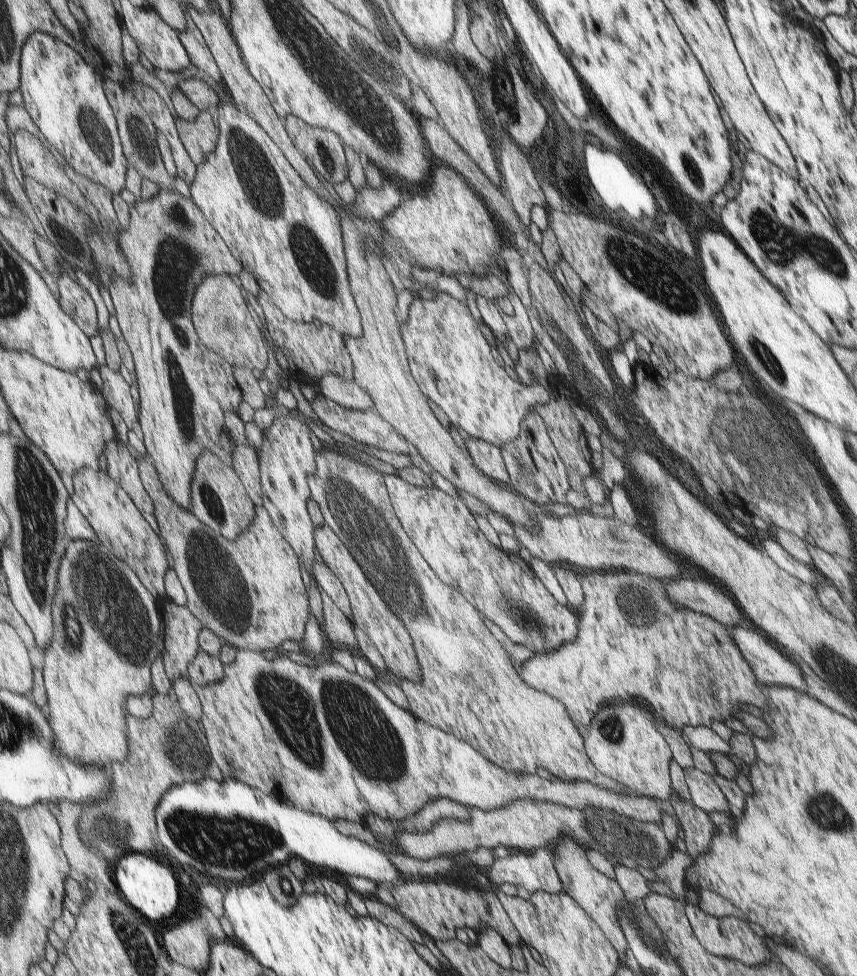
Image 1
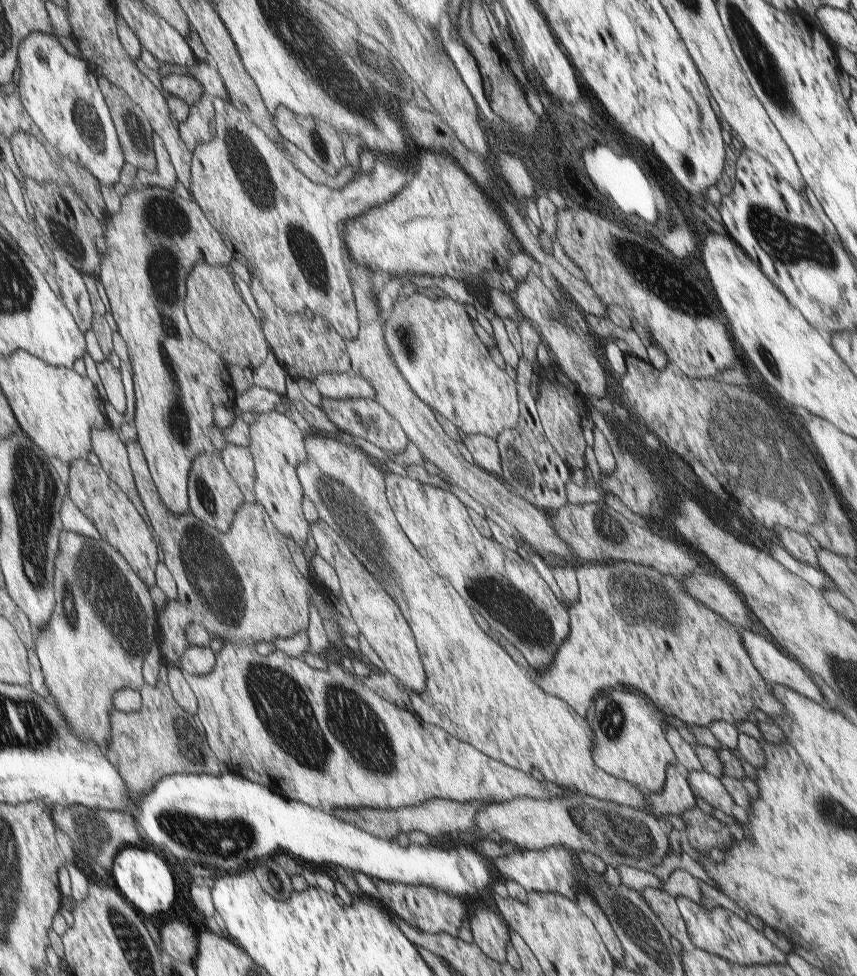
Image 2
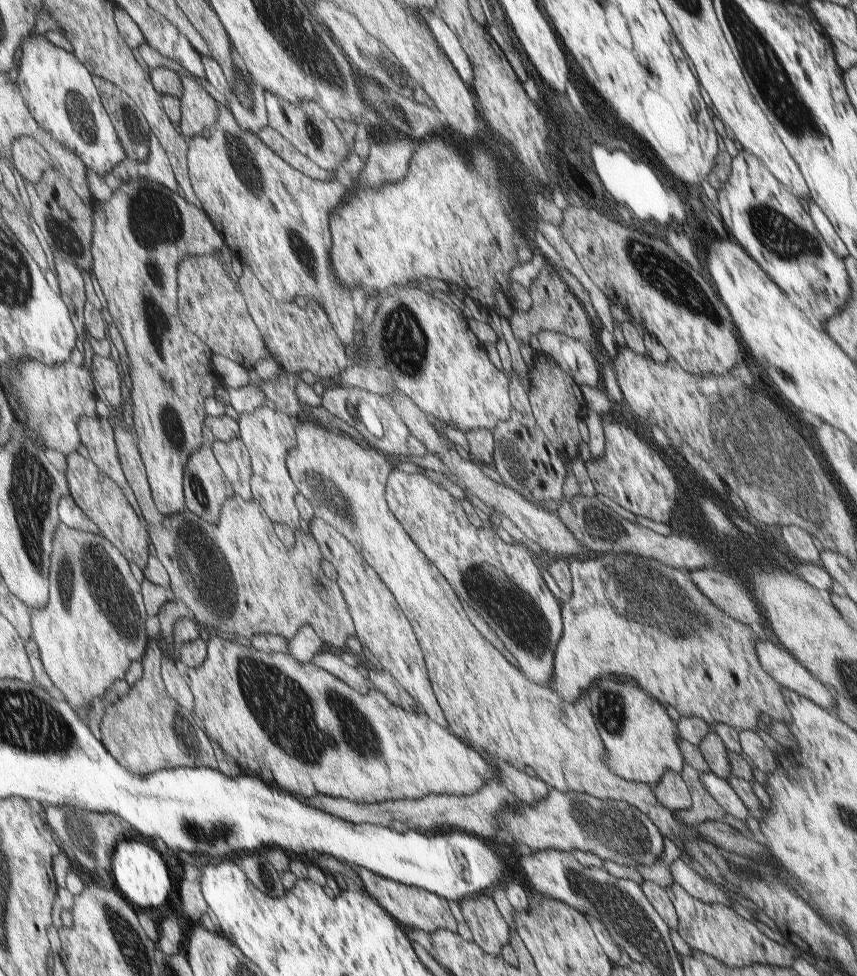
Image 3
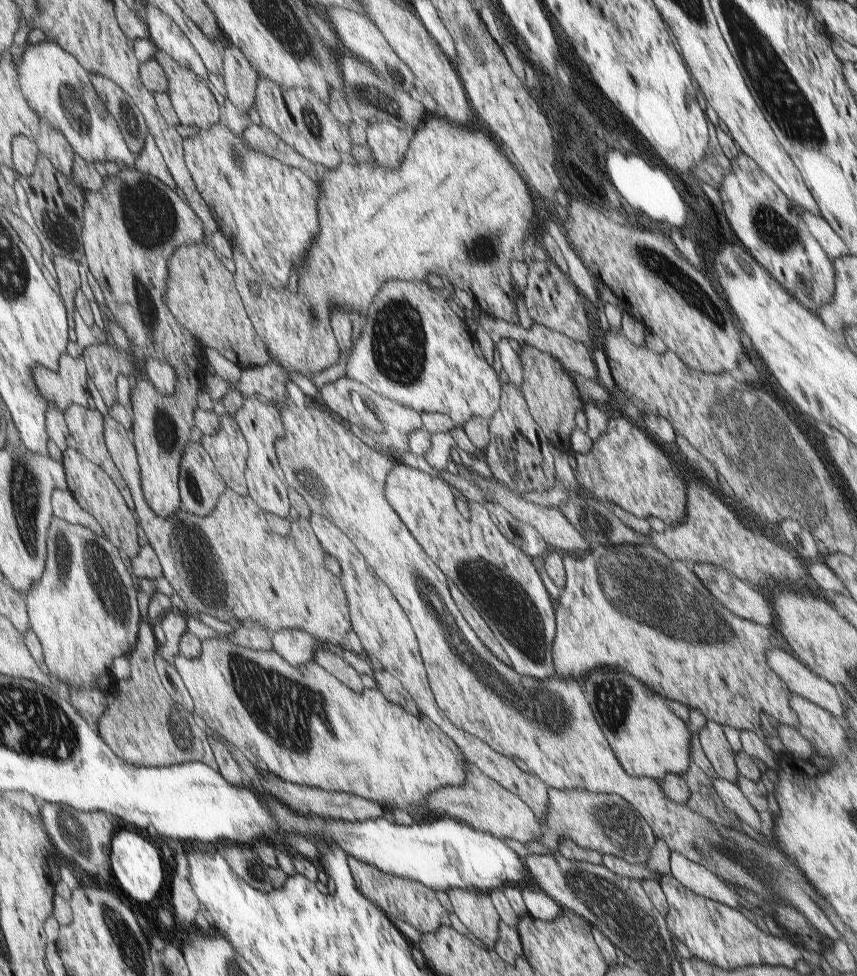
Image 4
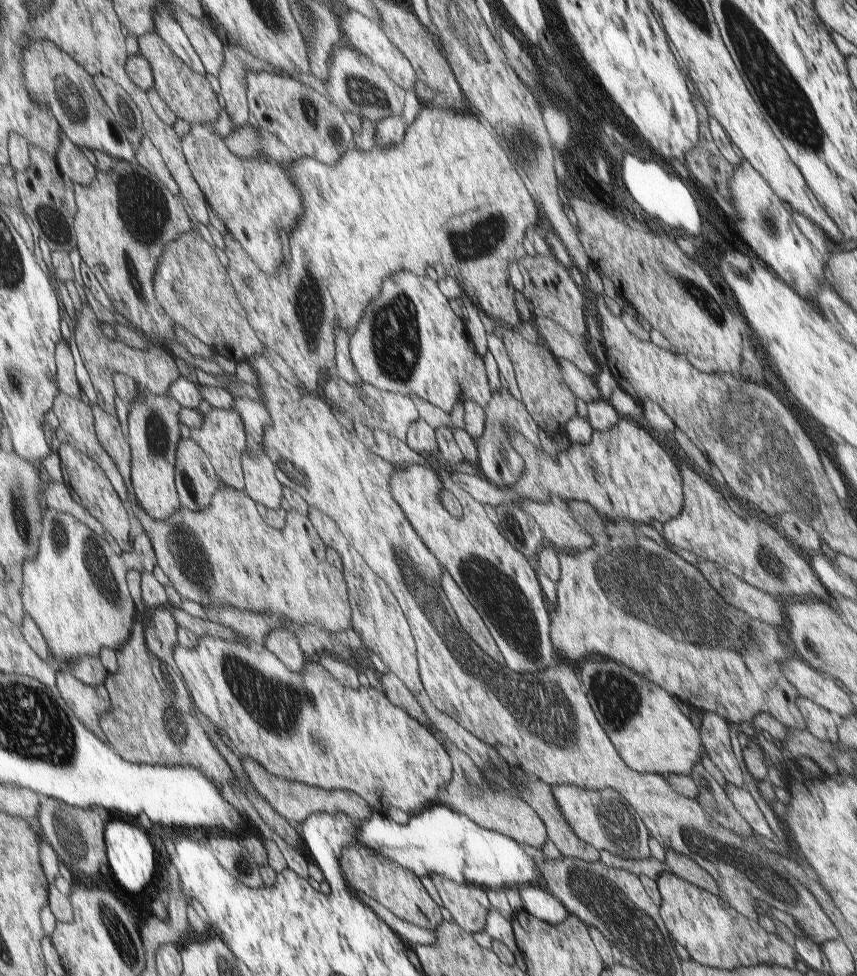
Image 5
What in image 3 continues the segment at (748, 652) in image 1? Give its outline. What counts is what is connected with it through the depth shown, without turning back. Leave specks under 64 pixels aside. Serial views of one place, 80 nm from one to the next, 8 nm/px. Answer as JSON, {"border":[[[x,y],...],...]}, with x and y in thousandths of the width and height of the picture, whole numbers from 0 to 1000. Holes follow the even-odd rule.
{"border":[[[883,655],[883,674],[887,682],[911,704],[936,714],[947,716],[953,723],[972,728],[973,716],[956,697],[917,666],[907,664],[894,655]]]}

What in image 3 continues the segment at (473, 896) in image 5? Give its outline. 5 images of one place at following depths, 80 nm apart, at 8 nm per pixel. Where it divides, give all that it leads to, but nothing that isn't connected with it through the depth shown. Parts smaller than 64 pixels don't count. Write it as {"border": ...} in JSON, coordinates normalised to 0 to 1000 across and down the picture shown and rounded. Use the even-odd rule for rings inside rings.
{"border":[[[564,917],[534,924],[552,965],[571,980],[582,980],[585,970],[594,967],[593,947],[578,925],[575,921]]]}

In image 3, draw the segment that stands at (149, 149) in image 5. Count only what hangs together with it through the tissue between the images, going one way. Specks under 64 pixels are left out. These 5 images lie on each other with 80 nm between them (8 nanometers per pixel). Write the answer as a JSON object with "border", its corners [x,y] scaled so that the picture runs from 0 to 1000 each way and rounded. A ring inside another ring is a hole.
{"border":[[[181,137],[175,139],[173,165],[161,167],[160,172],[165,182],[184,186],[203,196],[209,195],[208,184],[197,159]]]}

